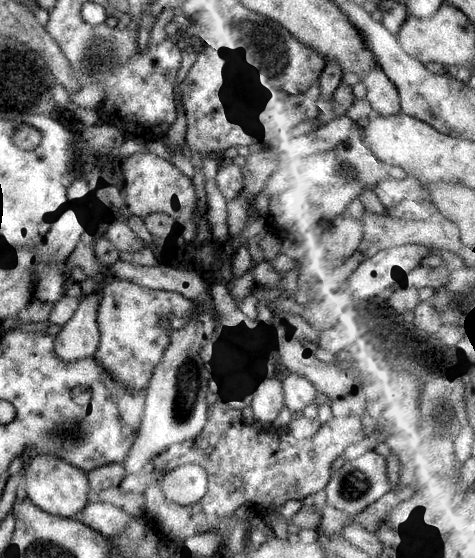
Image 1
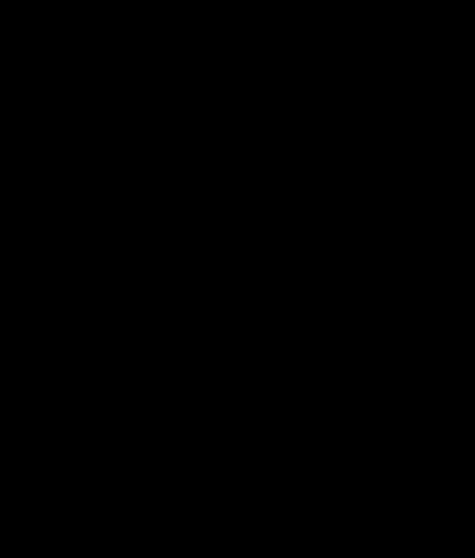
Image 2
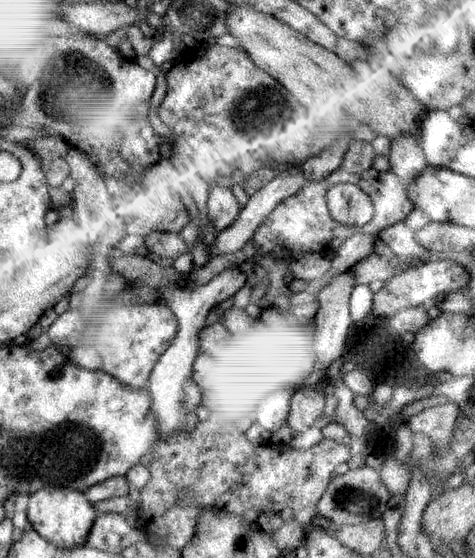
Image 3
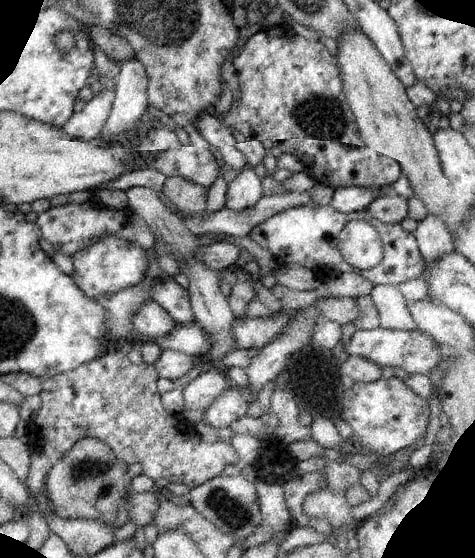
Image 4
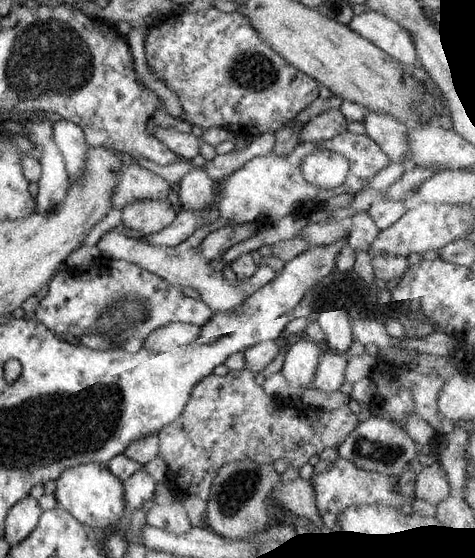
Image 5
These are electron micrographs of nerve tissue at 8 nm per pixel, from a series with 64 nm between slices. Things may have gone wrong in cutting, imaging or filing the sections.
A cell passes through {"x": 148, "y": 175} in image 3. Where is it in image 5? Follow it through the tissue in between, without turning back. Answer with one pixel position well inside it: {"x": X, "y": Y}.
{"x": 186, "y": 146}

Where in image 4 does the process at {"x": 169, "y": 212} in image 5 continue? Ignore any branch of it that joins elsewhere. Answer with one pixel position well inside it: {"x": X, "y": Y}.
{"x": 187, "y": 197}

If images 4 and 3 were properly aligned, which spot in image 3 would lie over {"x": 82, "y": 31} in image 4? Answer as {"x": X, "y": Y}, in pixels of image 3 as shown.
{"x": 13, "y": 149}

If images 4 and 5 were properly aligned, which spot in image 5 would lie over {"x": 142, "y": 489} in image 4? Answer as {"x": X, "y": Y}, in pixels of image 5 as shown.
{"x": 297, "y": 480}

